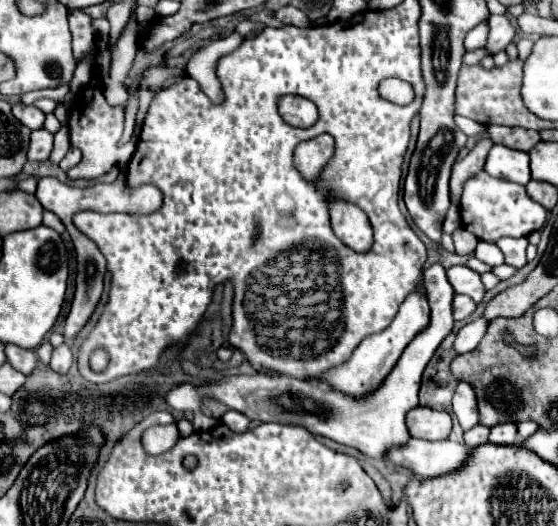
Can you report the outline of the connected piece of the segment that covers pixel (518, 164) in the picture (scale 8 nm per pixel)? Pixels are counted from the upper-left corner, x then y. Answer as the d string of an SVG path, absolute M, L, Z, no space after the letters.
M492 145L486 159L486 173L498 179L506 179L518 185L526 185L530 181L528 153L508 149L504 145Z

